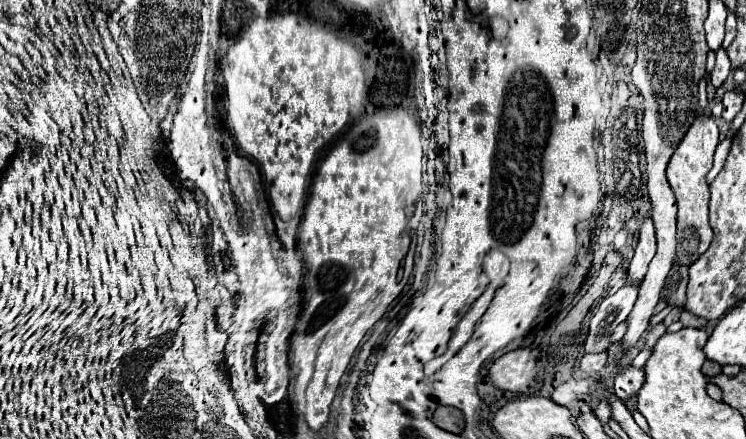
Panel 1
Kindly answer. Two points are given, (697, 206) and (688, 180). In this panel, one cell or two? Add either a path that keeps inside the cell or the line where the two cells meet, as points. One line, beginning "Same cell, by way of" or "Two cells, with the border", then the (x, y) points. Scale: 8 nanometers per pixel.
Same cell, by way of (697, 193)

